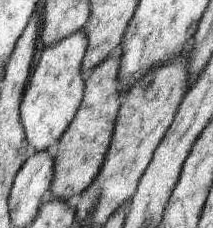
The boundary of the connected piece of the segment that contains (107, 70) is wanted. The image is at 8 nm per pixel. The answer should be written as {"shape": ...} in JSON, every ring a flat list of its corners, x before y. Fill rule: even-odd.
{"shape":[[117,52,109,55,98,67,89,71,83,81,83,95,80,107,76,110,67,128,58,138,58,149,52,163,52,179,47,190,48,198,73,204,74,200,92,183,94,175,102,165,106,149,116,119,121,97,116,87,118,71]]}

